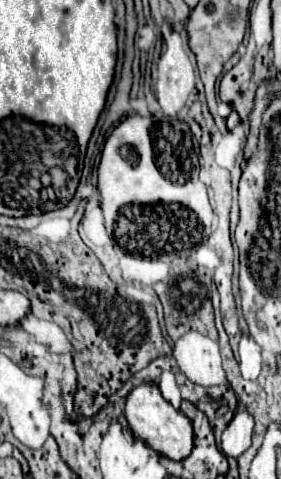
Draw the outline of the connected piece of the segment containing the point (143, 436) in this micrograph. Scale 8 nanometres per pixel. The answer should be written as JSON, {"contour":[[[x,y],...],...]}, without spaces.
{"contour":[[[141,383],[141,385],[133,387],[133,391],[127,395],[125,417],[129,421],[129,427],[131,427],[133,435],[137,439],[145,441],[159,455],[165,455],[165,457],[169,457],[173,461],[181,461],[181,459],[189,457],[191,447],[193,447],[191,421],[179,409],[173,409],[173,405],[167,399],[163,399],[157,385]]]}

